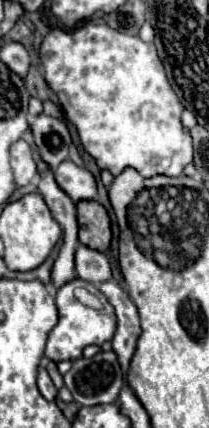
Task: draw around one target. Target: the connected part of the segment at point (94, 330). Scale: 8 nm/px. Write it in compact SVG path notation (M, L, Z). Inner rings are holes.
M74 278L70 280L66 286L62 286L58 292L56 292L56 308L58 308L58 324L52 328L50 336L48 336L48 342L46 342L46 358L54 360L54 362L60 362L60 360L76 360L82 356L82 350L90 344L96 344L100 346L102 342L106 340L112 340L114 336L114 330L116 330L116 314L114 314L114 308L110 306L110 302L106 300L106 296L90 282L86 280L80 280L80 278ZM76 288L86 288L88 292L92 292L94 296L98 296L104 304L102 310L94 310L94 308L88 308L88 306L82 306L76 298L74 298L74 290Z

